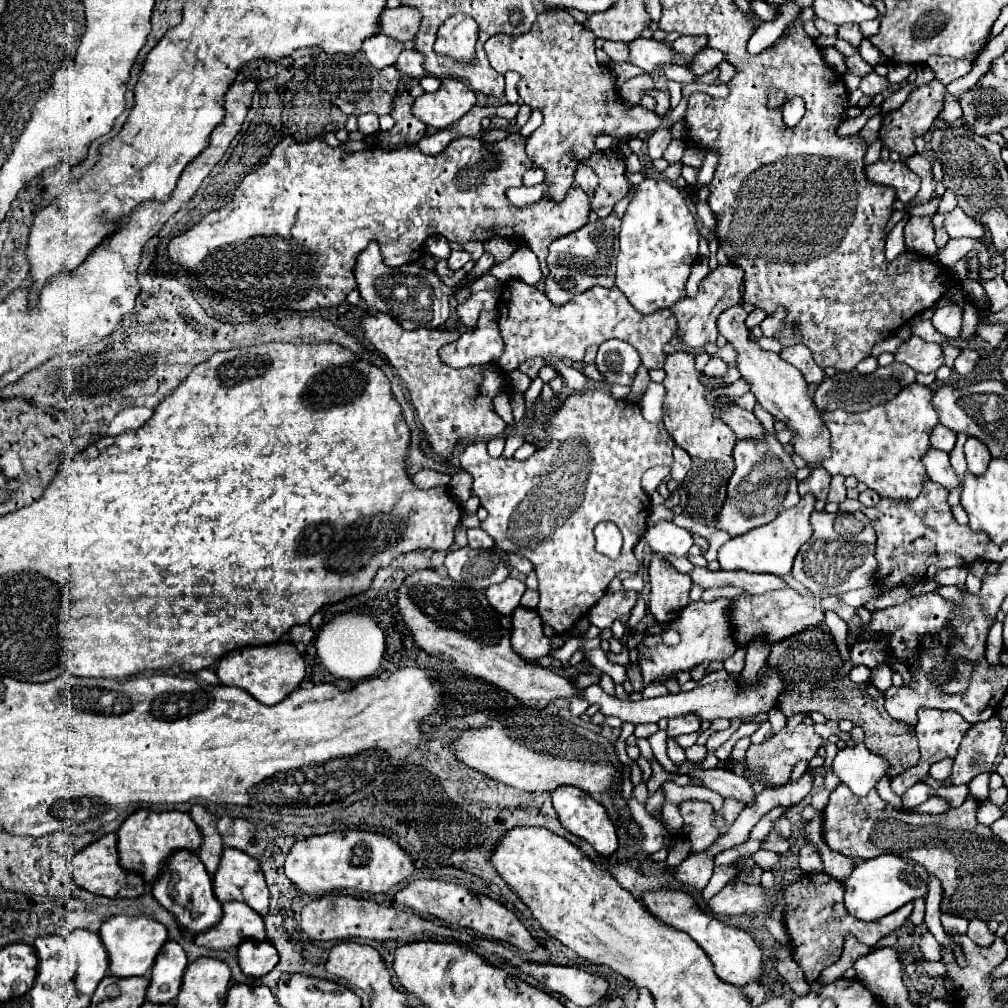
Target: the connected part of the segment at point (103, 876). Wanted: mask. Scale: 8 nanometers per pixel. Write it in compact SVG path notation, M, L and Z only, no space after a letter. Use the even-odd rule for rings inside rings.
M109 833L105 837L101 837L99 841L91 843L89 847L85 847L83 851L79 851L71 863L69 863L69 869L73 873L73 879L75 883L85 889L85 891L91 891L95 895L105 895L105 897L117 897L121 893L121 897L139 897L143 891L145 891L145 883L141 881L139 875L131 873L131 871L125 871L121 865L119 865L119 859L117 859L117 835Z

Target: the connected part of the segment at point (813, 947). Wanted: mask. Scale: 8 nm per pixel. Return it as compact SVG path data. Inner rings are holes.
M805 873L797 883L785 889L783 899L785 899L785 927L795 947L793 959L803 969L807 983L813 983L825 967L839 959L843 939L847 933L857 935L857 939L865 945L875 945L879 939L901 927L913 911L913 903L905 903L905 907L899 907L897 911L893 911L893 915L885 915L881 923L875 921L867 923L855 919L843 907L843 885L827 873Z

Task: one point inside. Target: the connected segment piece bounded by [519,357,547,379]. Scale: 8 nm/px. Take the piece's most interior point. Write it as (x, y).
(531, 367)

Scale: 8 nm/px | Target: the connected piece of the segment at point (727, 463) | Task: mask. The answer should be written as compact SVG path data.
M675 351L671 355L667 355L665 361L665 379L663 385L667 389L665 395L665 403L663 403L663 421L665 421L665 429L669 431L669 435L675 439L675 443L679 447L683 447L691 459L693 459L693 467L687 473L685 481L681 483L681 487L685 489L689 503L687 503L687 513L697 515L697 517L707 517L707 515L715 515L725 499L725 487L727 481L733 473L733 445L737 441L737 437L733 435L733 429L727 423L721 423L721 419L717 419L717 415L713 415L713 411L717 411L717 407L725 407L729 403L719 403L715 399L707 399L705 395L711 391L711 387L707 387L701 381L701 371L695 369L695 353L691 351Z

